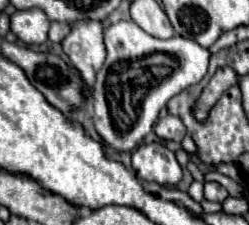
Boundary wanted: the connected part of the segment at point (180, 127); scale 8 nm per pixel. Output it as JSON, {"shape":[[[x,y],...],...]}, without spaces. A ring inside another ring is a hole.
{"shape":[[[165,115],[157,121],[155,125],[155,135],[163,141],[177,141],[181,143],[181,139],[185,137],[185,125],[179,117],[175,115]]]}

